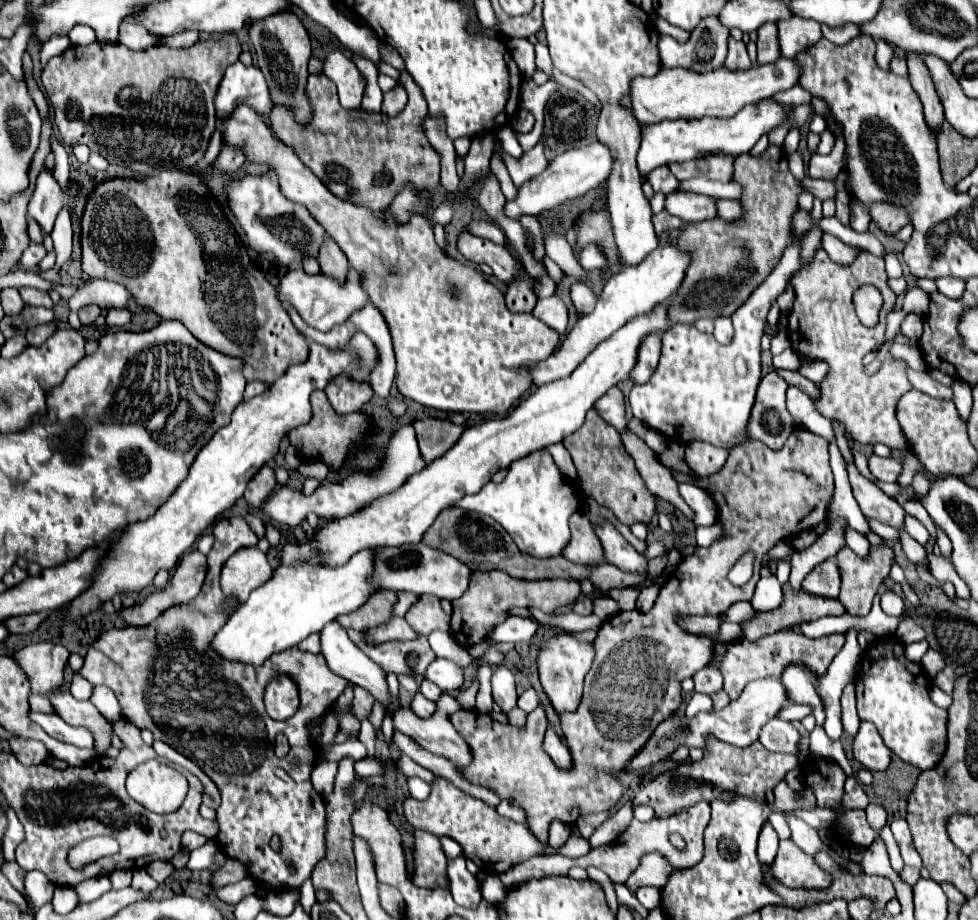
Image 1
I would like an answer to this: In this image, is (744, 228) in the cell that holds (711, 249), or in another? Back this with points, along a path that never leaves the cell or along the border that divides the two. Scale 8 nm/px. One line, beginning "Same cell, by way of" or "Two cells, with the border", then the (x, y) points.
Same cell, by way of (726, 238)

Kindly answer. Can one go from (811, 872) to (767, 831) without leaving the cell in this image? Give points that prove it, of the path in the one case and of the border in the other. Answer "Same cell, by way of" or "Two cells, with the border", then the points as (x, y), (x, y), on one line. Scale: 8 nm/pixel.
Two cells, with the border (769, 867), (772, 865), (772, 862), (774, 862), (774, 860), (776, 859), (776, 854), (779, 850), (779, 840)

